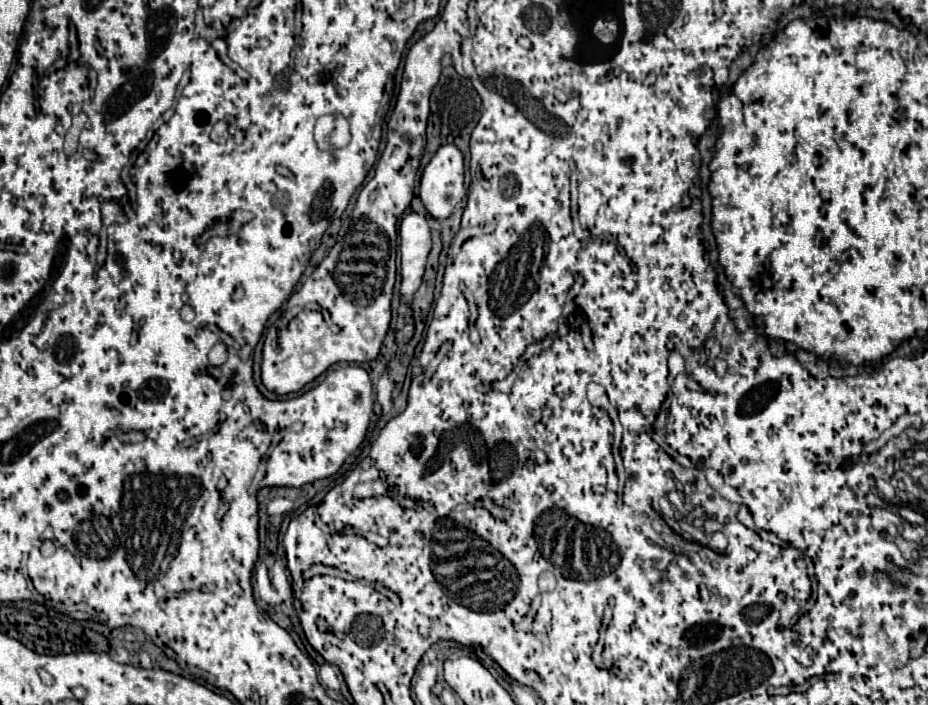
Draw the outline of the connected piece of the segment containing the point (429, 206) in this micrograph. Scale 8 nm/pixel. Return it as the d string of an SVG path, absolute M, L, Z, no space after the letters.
M444 144L422 172L420 200L428 214L444 220L464 198L464 156L454 144Z

